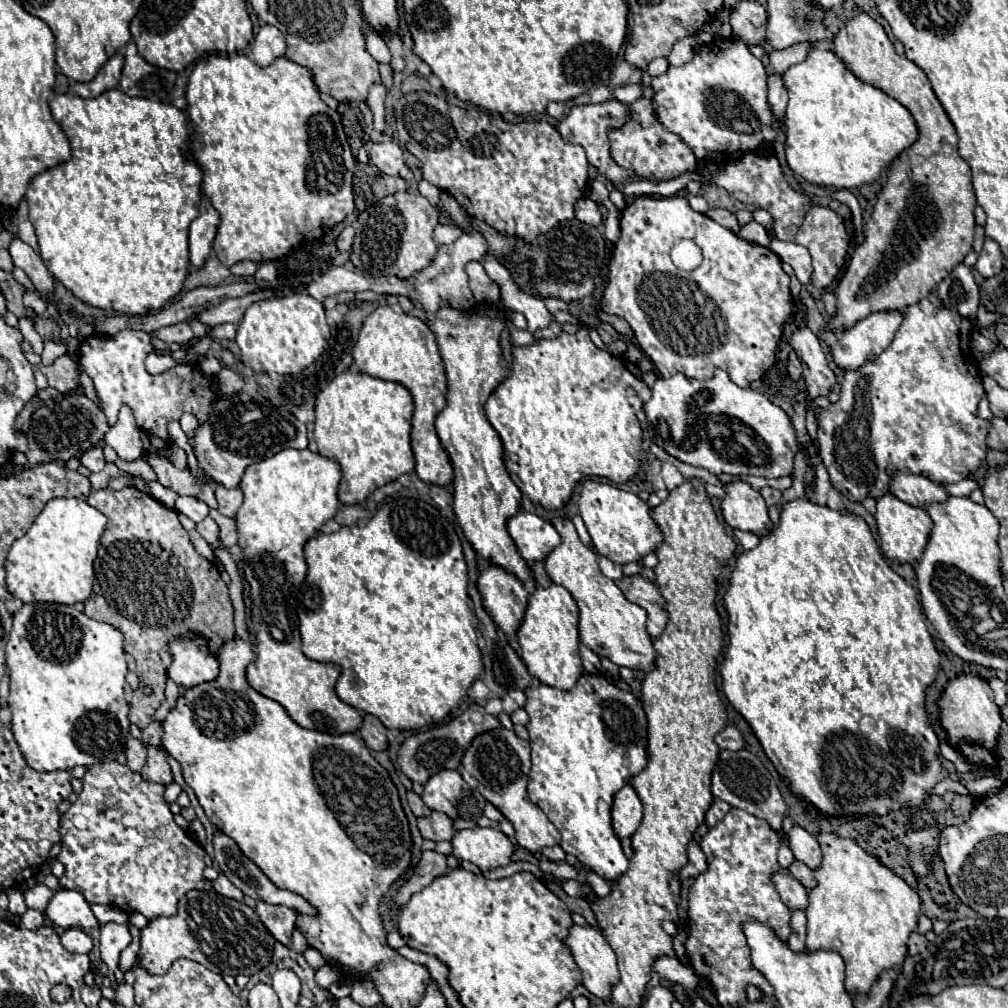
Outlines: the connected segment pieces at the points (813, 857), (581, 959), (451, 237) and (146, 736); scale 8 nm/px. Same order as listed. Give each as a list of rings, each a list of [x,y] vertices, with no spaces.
[[[793,825],[789,837],[791,837],[789,847],[791,847],[795,859],[803,861],[811,869],[817,869],[821,865],[821,855],[823,855],[819,841],[799,825]]]
[[[573,925],[565,941],[583,971],[583,985],[595,997],[609,1001],[613,985],[619,983],[617,957],[607,939],[593,927]]]
[[[451,221],[447,223],[439,223],[433,231],[433,239],[437,245],[447,245],[447,243],[453,243],[461,237],[461,229],[457,229],[457,225],[453,225]]]
[[[151,721],[145,729],[143,729],[143,741],[147,745],[155,745],[159,747],[161,745],[161,737],[163,737],[163,727],[159,721]]]

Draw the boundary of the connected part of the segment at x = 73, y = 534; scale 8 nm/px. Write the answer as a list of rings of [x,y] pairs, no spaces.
[[[59,497],[45,505],[31,529],[13,543],[5,569],[7,589],[23,603],[63,603],[73,605],[91,595],[99,539],[105,531],[107,517],[91,507],[85,499]]]

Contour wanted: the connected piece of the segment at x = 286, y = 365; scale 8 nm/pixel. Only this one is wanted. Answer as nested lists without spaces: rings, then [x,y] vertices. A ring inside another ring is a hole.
[[[295,293],[289,297],[273,297],[253,303],[237,327],[235,341],[255,373],[293,375],[309,367],[325,351],[329,335],[330,328],[325,321],[321,301],[307,293]]]

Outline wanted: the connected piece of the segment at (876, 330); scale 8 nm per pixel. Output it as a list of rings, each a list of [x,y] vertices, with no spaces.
[[[899,309],[877,311],[877,313],[871,313],[869,317],[865,317],[861,321],[857,321],[851,329],[847,329],[845,333],[839,335],[839,341],[833,347],[833,359],[835,359],[837,367],[841,367],[841,369],[859,369],[863,363],[877,357],[893,341],[895,331],[899,329],[901,323],[903,323],[903,311],[899,311]]]

